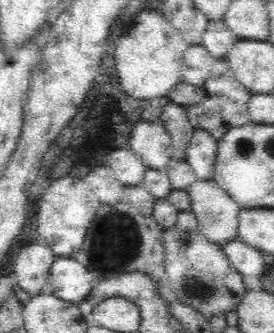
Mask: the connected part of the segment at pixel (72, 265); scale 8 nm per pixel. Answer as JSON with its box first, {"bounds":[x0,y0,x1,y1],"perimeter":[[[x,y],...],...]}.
{"bounds":[46,255,97,303],"perimeter":[[[54,255],[46,278],[50,293],[74,303],[83,300],[97,280],[95,272],[73,255]]]}

